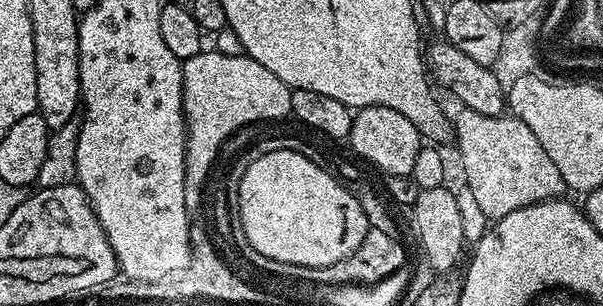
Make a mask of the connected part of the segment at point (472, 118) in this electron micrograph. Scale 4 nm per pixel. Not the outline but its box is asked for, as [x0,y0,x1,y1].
[452,107,567,221]

